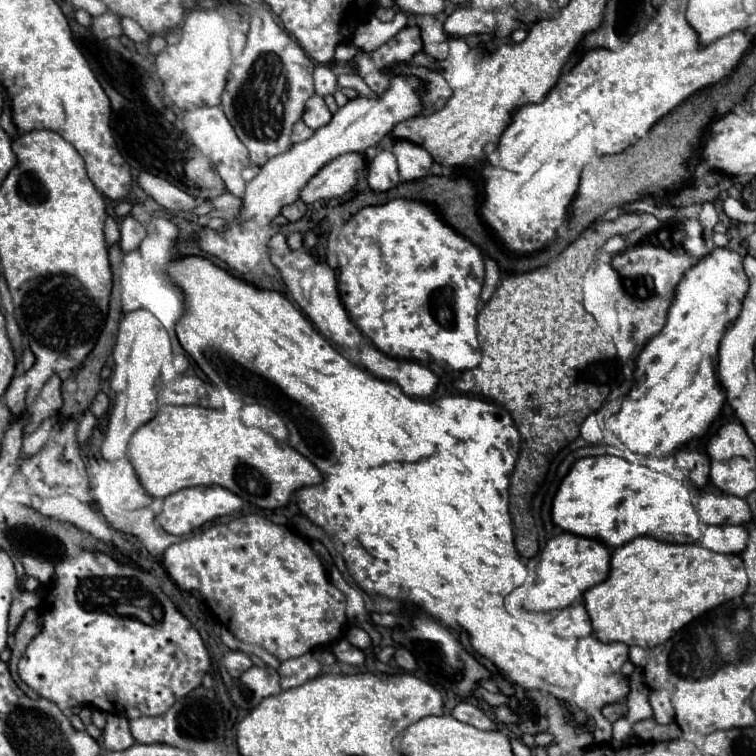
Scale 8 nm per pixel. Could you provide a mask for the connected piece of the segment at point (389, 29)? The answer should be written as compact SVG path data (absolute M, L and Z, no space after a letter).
M398 11L398 13L394 15L394 19L388 21L388 23L378 21L378 19L372 15L366 23L358 25L352 41L354 41L356 47L370 51L370 49L386 43L390 37L394 37L394 35L396 35L400 29L404 29L404 27L406 27L406 15L404 15L402 11Z

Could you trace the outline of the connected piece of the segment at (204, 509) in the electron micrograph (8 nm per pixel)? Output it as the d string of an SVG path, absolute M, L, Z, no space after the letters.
M186 487L186 489L180 489L176 493L170 493L164 499L162 511L156 515L156 523L166 533L182 537L182 535L199 529L219 517L239 512L241 508L242 501L240 501L240 497L230 493L228 489L222 489L222 487Z

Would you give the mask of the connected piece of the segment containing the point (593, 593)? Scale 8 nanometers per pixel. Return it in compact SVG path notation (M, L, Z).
M636 537L616 547L606 581L586 591L596 637L652 649L668 641L698 615L742 595L748 587L744 561L734 553L714 553L698 543L676 545L654 537Z

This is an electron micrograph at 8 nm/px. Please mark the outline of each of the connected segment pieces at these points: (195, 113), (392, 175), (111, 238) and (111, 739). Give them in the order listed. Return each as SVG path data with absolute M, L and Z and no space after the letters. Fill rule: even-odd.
M220 105L216 107L194 107L184 113L184 129L192 143L210 157L216 165L248 167L248 153L242 141L236 137L230 121L226 119Z
M380 151L368 165L368 185L374 191L390 191L400 183L398 167L390 151Z
M108 217L104 225L104 235L106 235L106 243L112 245L116 241L120 241L120 227L112 217Z
M108 715L108 723L104 727L104 745L112 751L128 749L134 745L134 737L128 727L128 719L124 715Z

